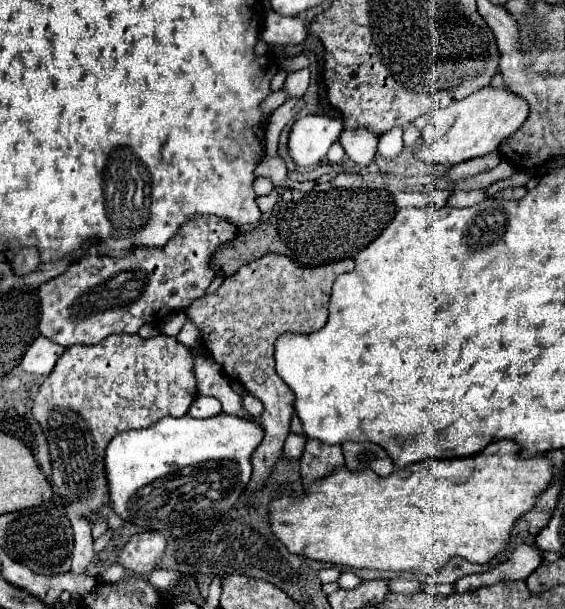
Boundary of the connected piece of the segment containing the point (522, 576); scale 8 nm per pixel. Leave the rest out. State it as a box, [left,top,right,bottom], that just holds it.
[456,544,544,592]

